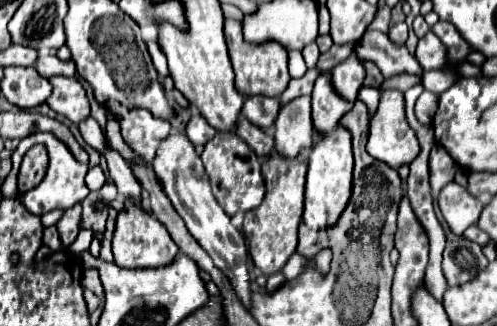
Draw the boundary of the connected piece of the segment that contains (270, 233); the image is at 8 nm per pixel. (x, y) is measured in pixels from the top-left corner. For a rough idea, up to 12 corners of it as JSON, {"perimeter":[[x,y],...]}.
{"perimeter":[[305,158],[263,164],[267,192],[245,216],[253,264],[265,276],[297,248]]}

